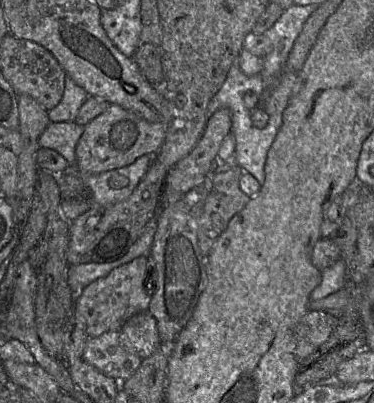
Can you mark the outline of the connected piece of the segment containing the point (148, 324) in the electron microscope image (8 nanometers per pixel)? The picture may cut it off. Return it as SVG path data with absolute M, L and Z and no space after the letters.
M142 311L130 317L119 329L119 342L126 351L144 359L152 355L160 346L157 321L148 311Z

